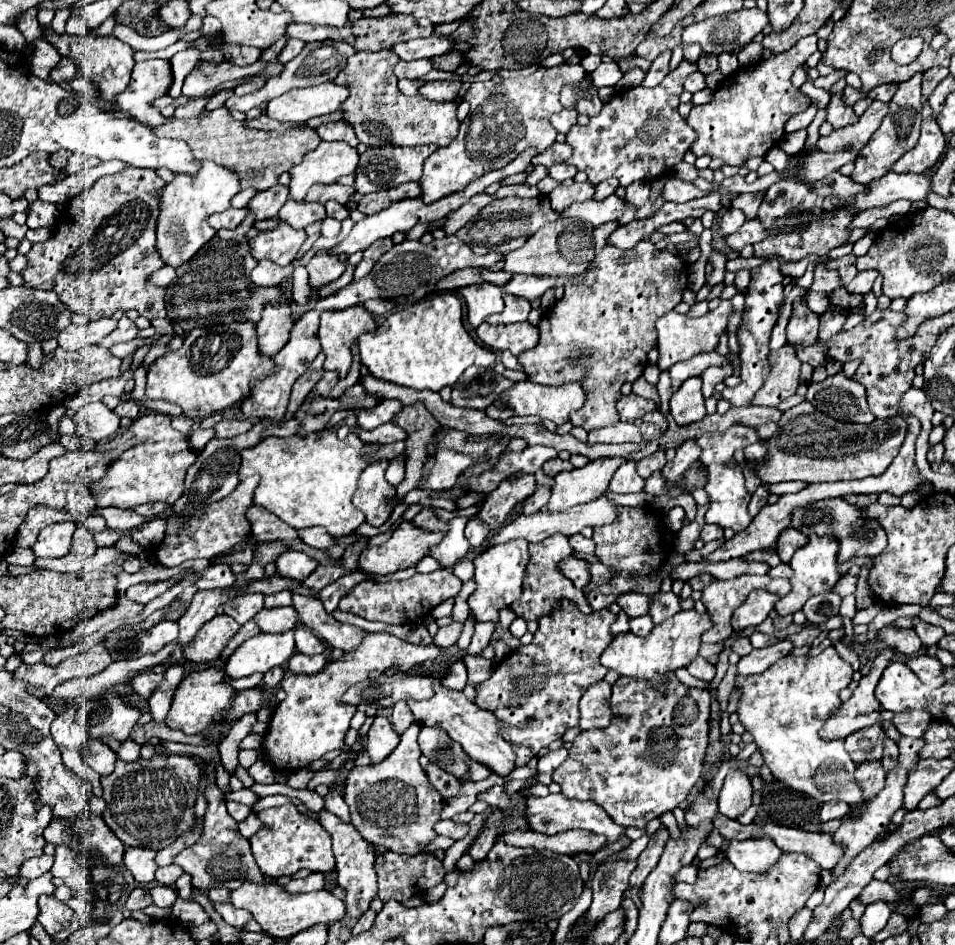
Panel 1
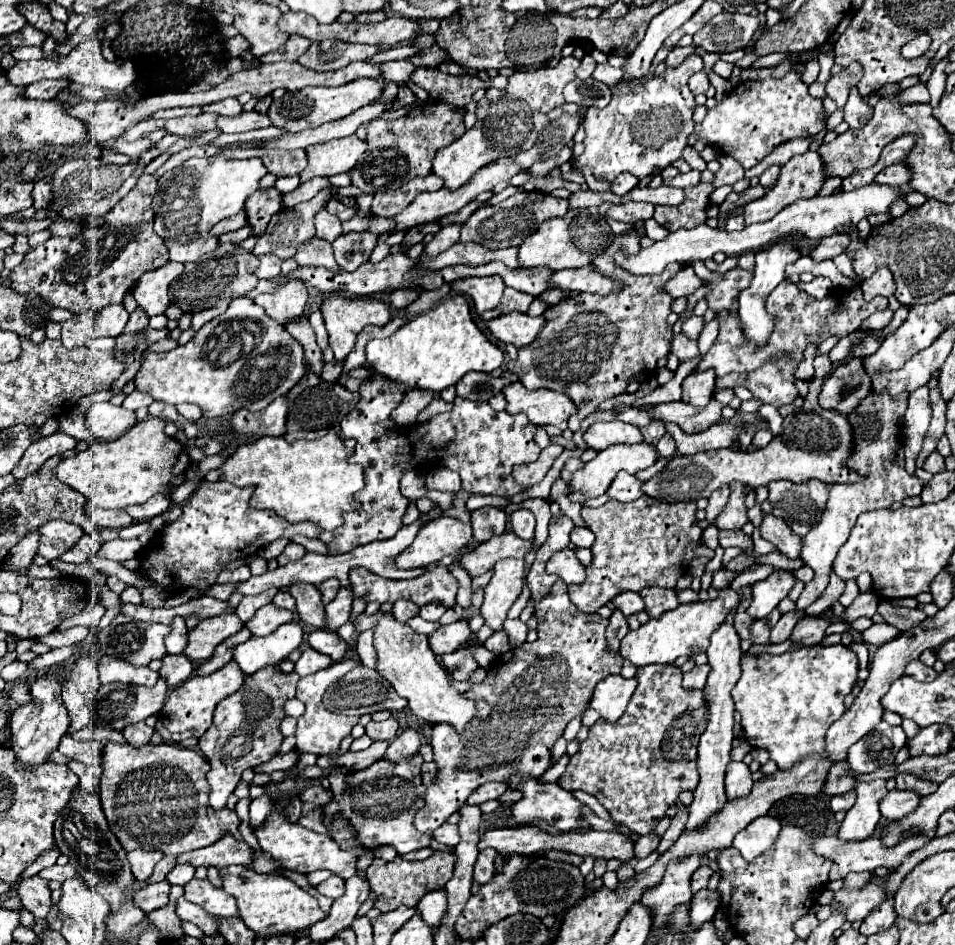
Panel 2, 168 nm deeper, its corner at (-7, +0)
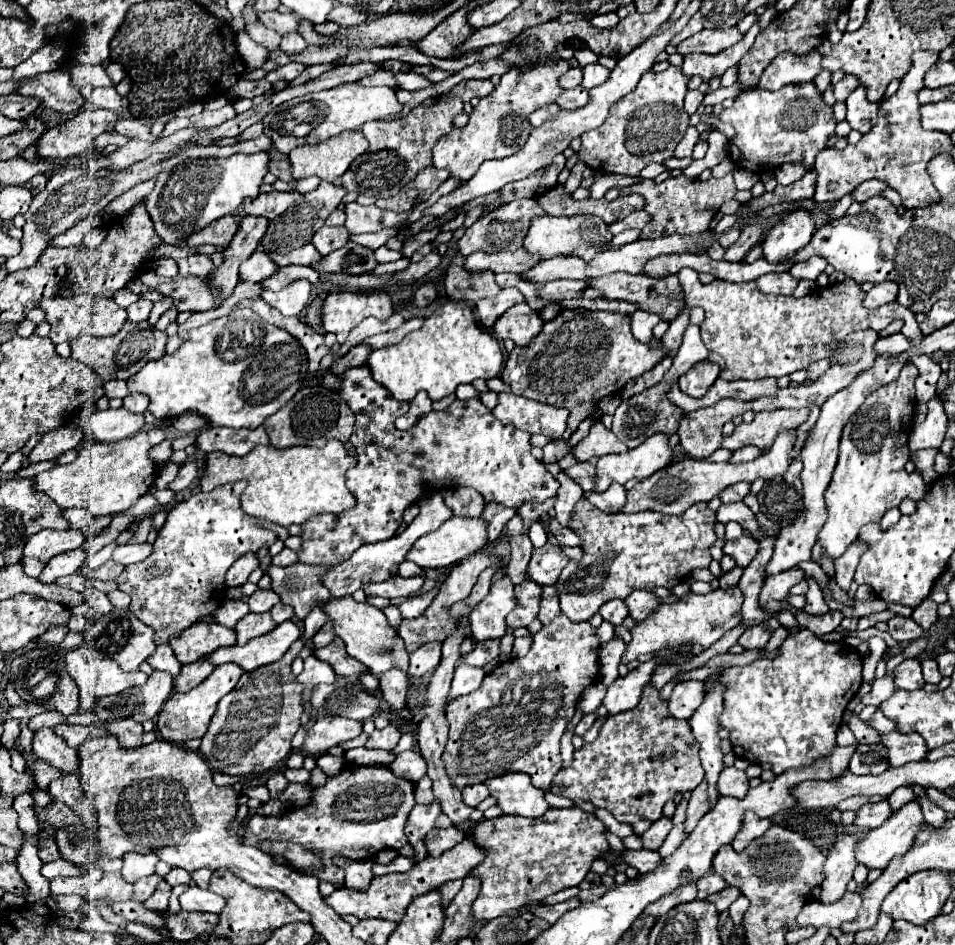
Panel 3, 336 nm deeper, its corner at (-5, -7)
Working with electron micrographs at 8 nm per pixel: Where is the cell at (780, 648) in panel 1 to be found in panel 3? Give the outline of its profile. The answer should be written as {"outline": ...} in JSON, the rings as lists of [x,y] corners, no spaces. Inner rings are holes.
{"outline":[[[798,610],[796,612],[796,620],[798,624],[804,624],[804,628],[808,628],[810,632],[814,632],[816,636],[822,636],[822,634],[828,634],[828,632],[834,632],[840,622],[842,622],[844,614],[838,612],[838,610],[830,610],[828,614],[822,614],[822,616],[814,616],[814,614],[808,614],[804,610]]]}

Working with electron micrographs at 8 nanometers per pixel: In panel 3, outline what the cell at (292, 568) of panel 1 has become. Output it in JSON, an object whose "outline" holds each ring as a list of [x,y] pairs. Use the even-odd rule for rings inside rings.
{"outline":[[[284,548],[280,554],[276,554],[272,558],[272,564],[274,566],[290,566],[290,564],[296,564],[298,558],[296,558],[296,552],[290,550],[290,548]]]}

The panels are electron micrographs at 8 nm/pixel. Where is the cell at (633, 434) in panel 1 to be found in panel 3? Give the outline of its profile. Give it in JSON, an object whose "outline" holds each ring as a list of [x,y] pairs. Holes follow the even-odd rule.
{"outline":[[[594,422],[590,434],[584,440],[580,440],[576,448],[572,448],[572,454],[576,462],[586,462],[590,458],[600,458],[606,454],[622,454],[626,450],[628,448],[620,440],[616,440],[616,436],[602,422]]]}

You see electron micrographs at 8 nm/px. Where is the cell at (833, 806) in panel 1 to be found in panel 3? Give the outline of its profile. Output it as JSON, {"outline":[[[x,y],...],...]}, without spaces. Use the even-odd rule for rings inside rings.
{"outline":[[[852,796],[852,798],[844,800],[844,802],[840,802],[840,804],[838,804],[838,810],[858,810],[860,806],[864,806],[864,804],[868,804],[868,802],[870,802],[870,798]]]}

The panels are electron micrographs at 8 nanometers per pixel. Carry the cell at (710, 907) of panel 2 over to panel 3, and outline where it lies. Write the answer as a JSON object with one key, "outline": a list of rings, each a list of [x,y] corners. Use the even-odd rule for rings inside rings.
{"outline":[[[728,886],[728,888],[724,888],[722,892],[712,894],[708,900],[718,908],[718,912],[724,912],[724,910],[728,910],[728,908],[730,908],[730,904],[732,904],[738,896],[742,896],[742,892],[740,892],[738,888]]]}

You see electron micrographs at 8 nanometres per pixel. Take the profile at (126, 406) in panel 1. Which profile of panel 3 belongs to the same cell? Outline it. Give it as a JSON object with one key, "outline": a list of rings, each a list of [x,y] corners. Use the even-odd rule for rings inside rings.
{"outline":[[[128,394],[124,398],[124,408],[130,410],[130,412],[136,412],[136,414],[146,412],[146,408],[148,408],[148,396],[144,396],[144,394]]]}

